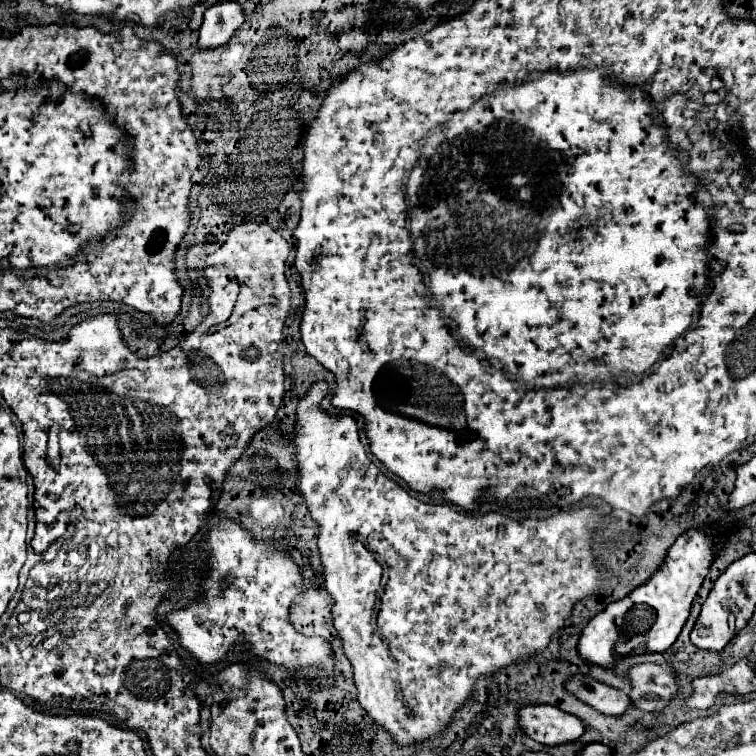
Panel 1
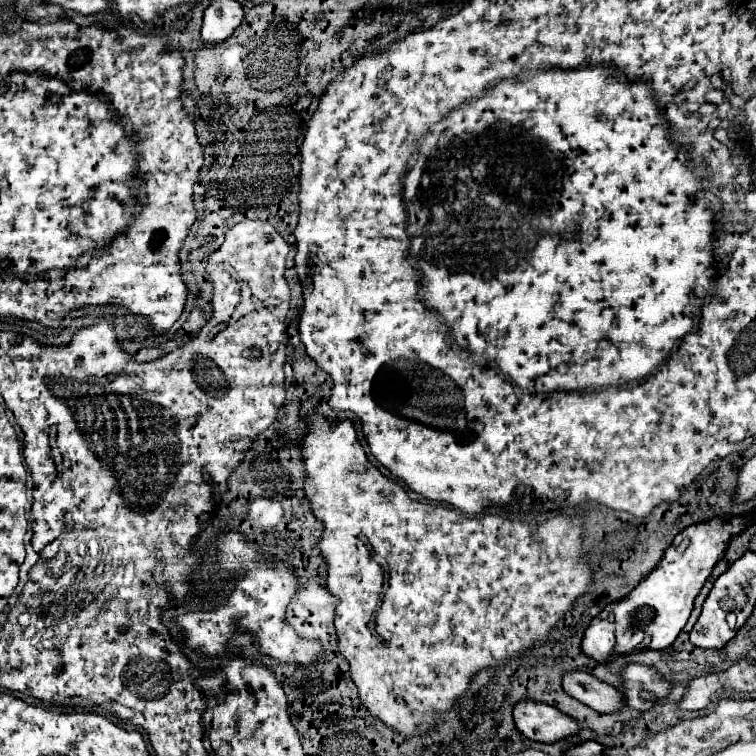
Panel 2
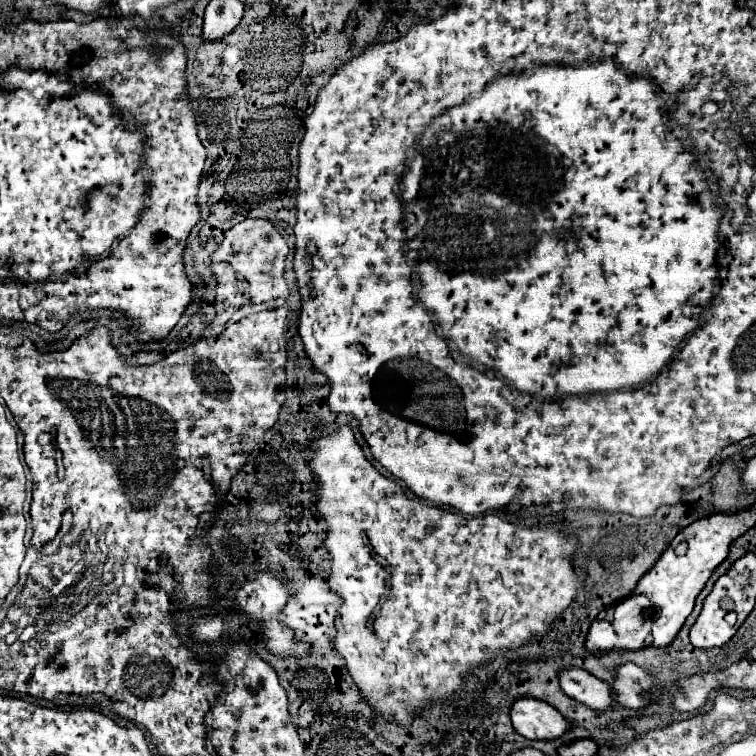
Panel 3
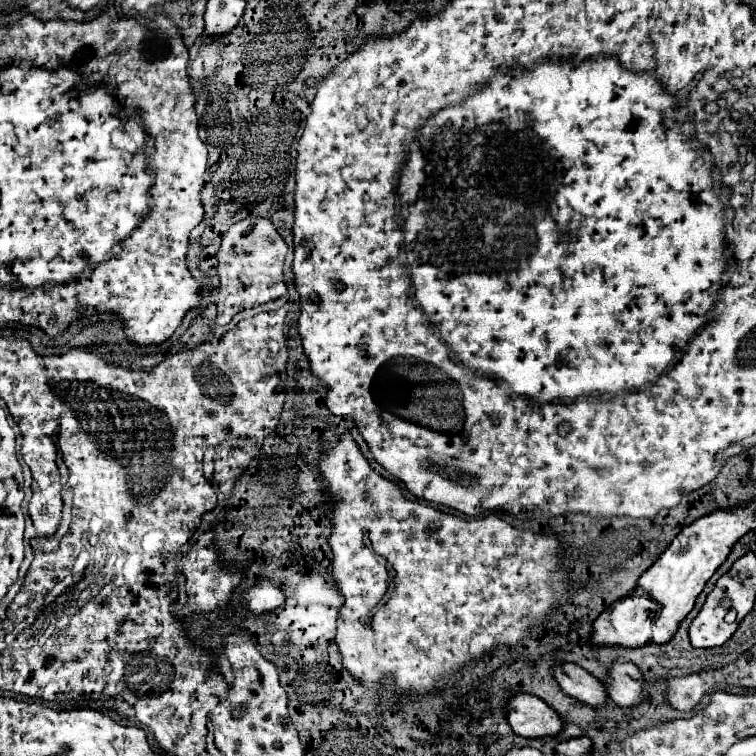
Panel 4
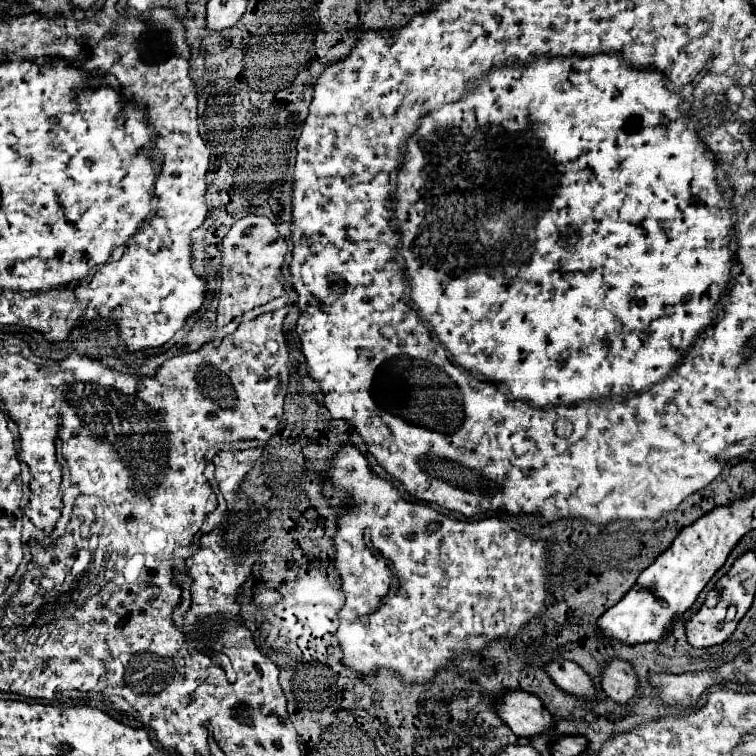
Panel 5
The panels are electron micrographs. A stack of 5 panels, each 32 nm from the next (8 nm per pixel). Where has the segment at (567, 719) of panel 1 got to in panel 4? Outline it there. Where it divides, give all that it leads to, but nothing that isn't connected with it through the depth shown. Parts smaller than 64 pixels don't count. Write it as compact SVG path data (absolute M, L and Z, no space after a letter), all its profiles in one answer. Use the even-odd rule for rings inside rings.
M514 696L508 704L508 722L524 738L546 738L564 730L564 722L556 710L536 696Z

